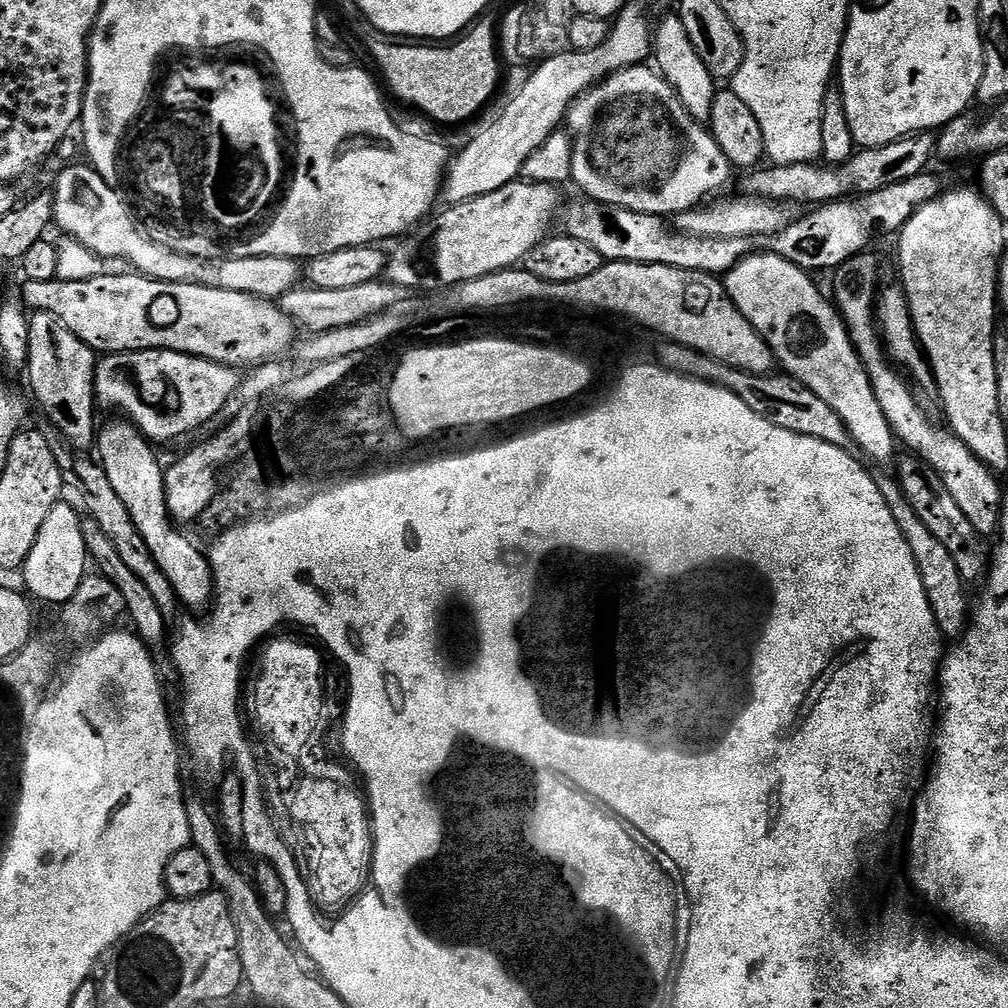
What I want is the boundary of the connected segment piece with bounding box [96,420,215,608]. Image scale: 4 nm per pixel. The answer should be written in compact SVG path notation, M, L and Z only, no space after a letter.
M117 421L110 422L105 427L103 425L99 429L96 443L98 460L116 494L126 506L147 550L170 580L178 600L183 605L189 604L192 608L204 606L206 608L215 595L212 565L207 555L203 551L200 552L190 539L178 532L176 530L178 528L173 524L167 508L165 469L156 460L153 445L129 421Z

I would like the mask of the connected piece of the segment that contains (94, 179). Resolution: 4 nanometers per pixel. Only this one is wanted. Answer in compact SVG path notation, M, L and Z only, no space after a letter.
M87 163L72 164L64 168L56 176L56 188L51 189L54 198L55 227L64 231L65 237L82 242L88 250L94 250L94 254L104 257L105 261L125 260L133 264L135 271L141 276L148 276L151 280L162 282L182 282L183 284L205 284L211 288L222 290L238 290L238 294L250 294L260 296L263 300L277 301L290 290L294 290L302 280L301 261L291 260L289 256L232 256L229 260L220 260L215 264L212 258L202 256L187 256L181 252L170 250L162 246L157 240L153 240L147 231L138 223L133 211L128 207L128 201L123 195L119 196L105 177Z

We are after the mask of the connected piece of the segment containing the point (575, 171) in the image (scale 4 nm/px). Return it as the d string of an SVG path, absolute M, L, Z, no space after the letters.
M648 66L624 68L621 72L615 72L607 80L593 84L587 92L582 93L568 108L566 117L566 131L572 141L572 178L571 183L577 184L584 191L583 195L589 200L597 200L600 204L618 206L626 210L634 210L651 216L675 217L678 212L689 212L691 208L703 205L707 196L715 194L719 188L728 184L728 179L734 175L734 169L729 164L726 154L718 146L718 142L712 137L711 131L701 121L696 120L684 108L684 103L678 98L678 94L664 81L659 72Z

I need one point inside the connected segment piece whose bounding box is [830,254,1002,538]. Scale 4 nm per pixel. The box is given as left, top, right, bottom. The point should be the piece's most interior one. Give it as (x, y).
(971, 483)

